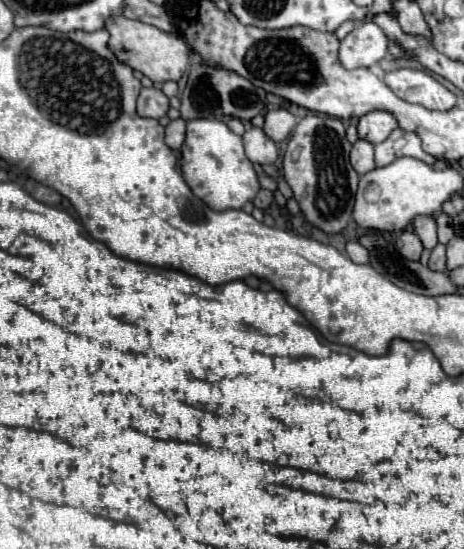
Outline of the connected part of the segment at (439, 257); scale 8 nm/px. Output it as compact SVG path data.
M436 244L436 248L430 254L428 268L436 270L436 272L444 272L446 270L446 246L444 244Z

